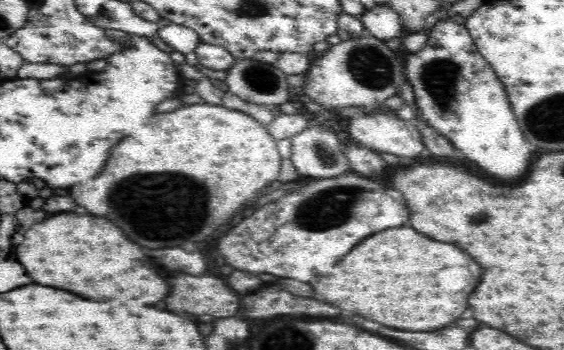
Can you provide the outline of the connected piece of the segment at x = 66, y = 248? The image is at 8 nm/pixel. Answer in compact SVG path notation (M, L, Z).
M66 213L50 217L42 223L32 225L24 233L24 243L16 247L16 259L26 267L26 273L34 283L72 291L94 301L106 299L112 301L112 305L154 305L170 293L170 285L156 273L156 269L150 263L146 263L142 249L130 239L126 239L124 233L104 217Z

